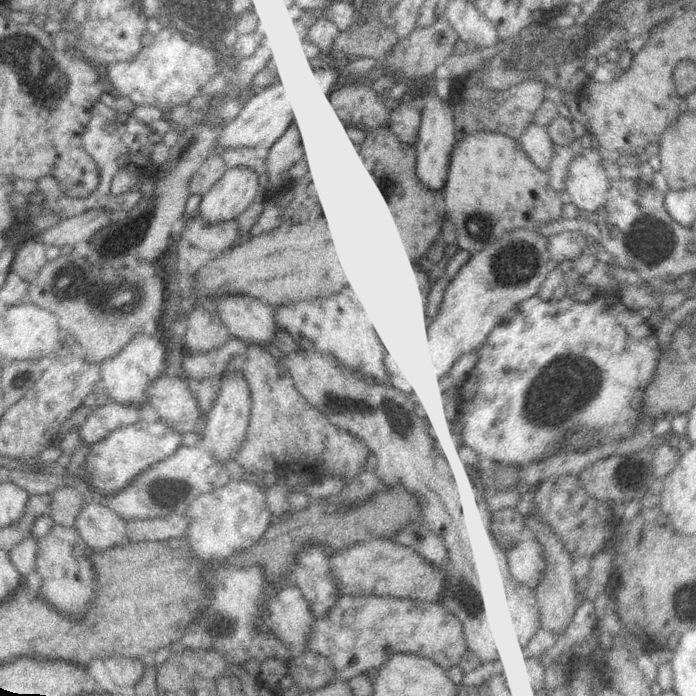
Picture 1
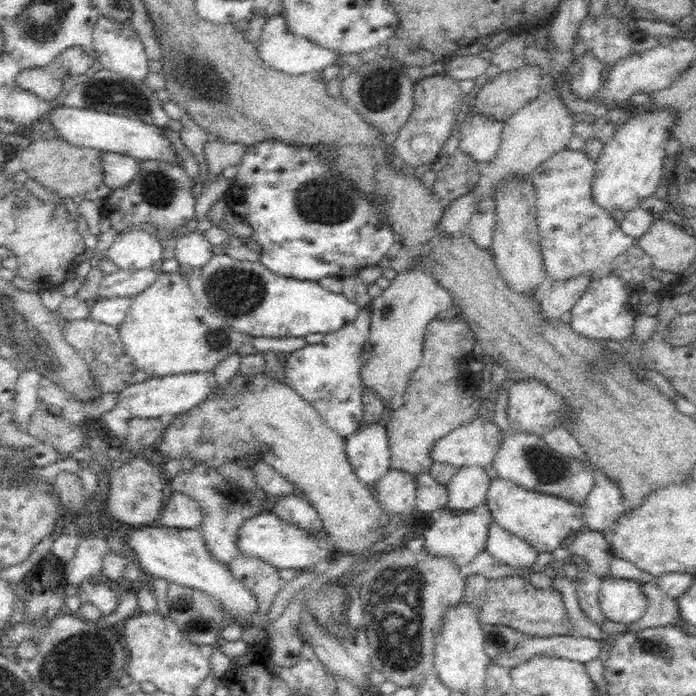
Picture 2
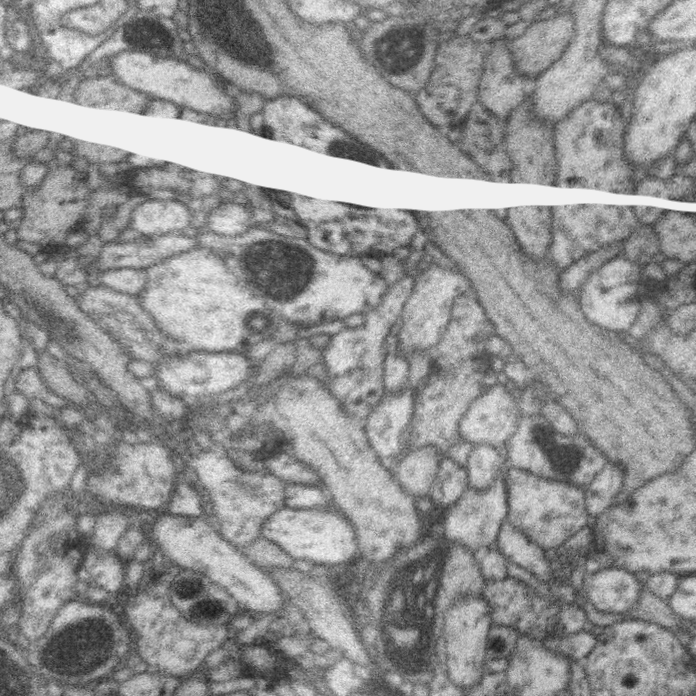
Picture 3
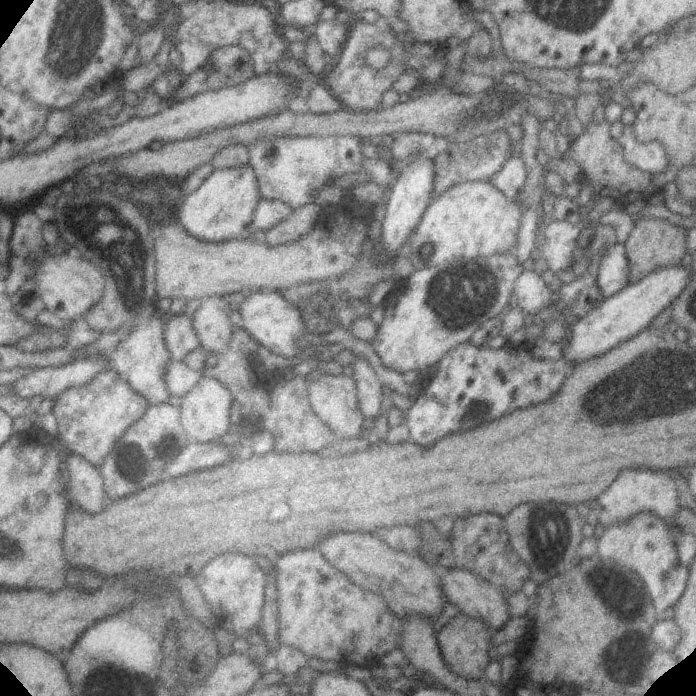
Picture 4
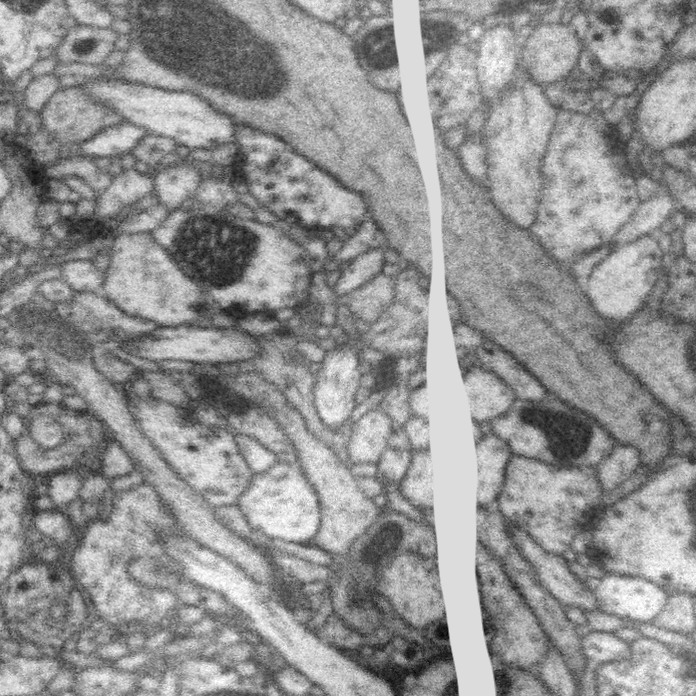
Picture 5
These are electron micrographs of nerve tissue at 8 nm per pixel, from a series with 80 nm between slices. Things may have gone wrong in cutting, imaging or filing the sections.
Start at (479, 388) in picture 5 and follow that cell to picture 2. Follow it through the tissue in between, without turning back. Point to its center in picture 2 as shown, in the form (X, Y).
(475, 444)

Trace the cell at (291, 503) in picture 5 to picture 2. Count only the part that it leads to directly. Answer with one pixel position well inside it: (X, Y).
(278, 543)

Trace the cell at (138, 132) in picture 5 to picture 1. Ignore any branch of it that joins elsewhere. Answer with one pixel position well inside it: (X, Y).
(682, 207)

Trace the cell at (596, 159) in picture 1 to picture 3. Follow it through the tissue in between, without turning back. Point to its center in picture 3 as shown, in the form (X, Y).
(161, 217)

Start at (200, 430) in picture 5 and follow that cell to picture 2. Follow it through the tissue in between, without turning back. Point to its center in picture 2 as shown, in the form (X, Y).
(216, 497)

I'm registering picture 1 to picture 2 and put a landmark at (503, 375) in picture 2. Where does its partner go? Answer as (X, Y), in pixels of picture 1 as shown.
(282, 502)

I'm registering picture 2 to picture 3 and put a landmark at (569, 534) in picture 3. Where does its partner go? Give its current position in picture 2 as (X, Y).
(571, 539)

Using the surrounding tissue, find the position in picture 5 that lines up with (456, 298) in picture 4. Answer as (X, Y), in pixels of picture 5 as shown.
(218, 256)

